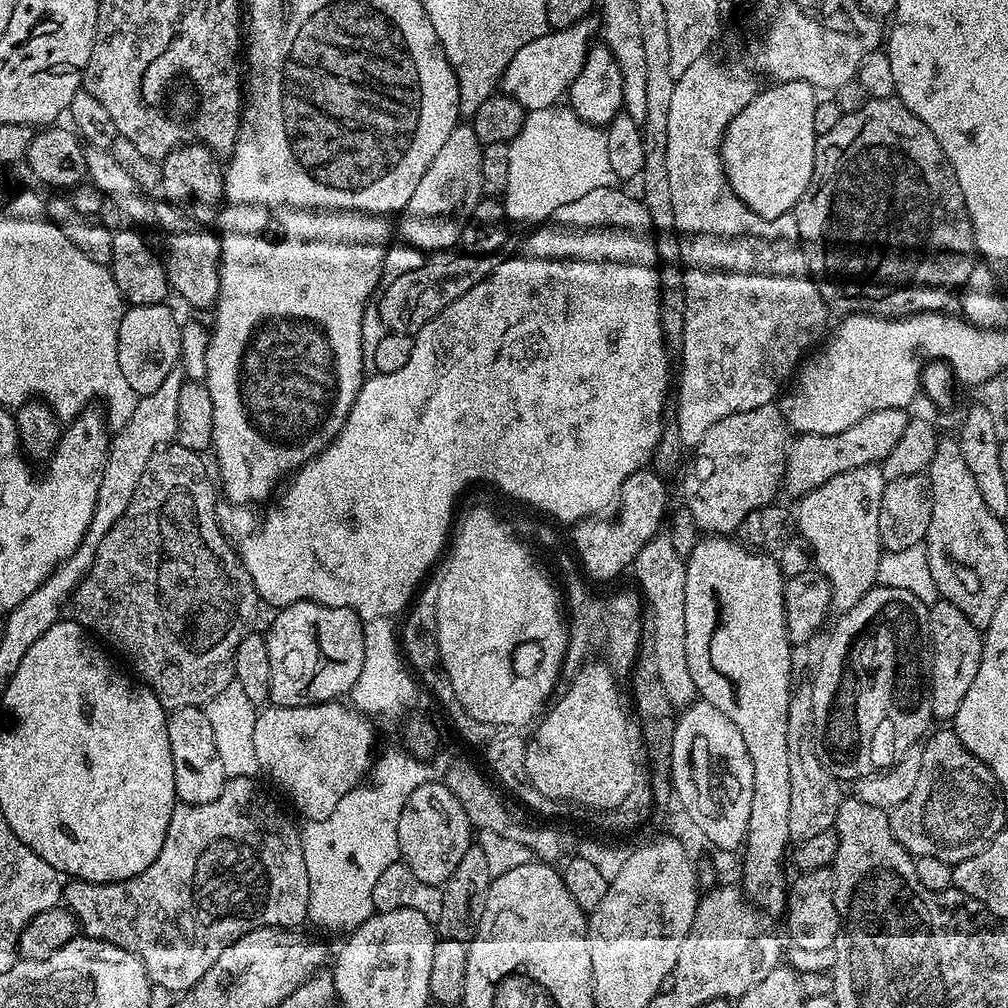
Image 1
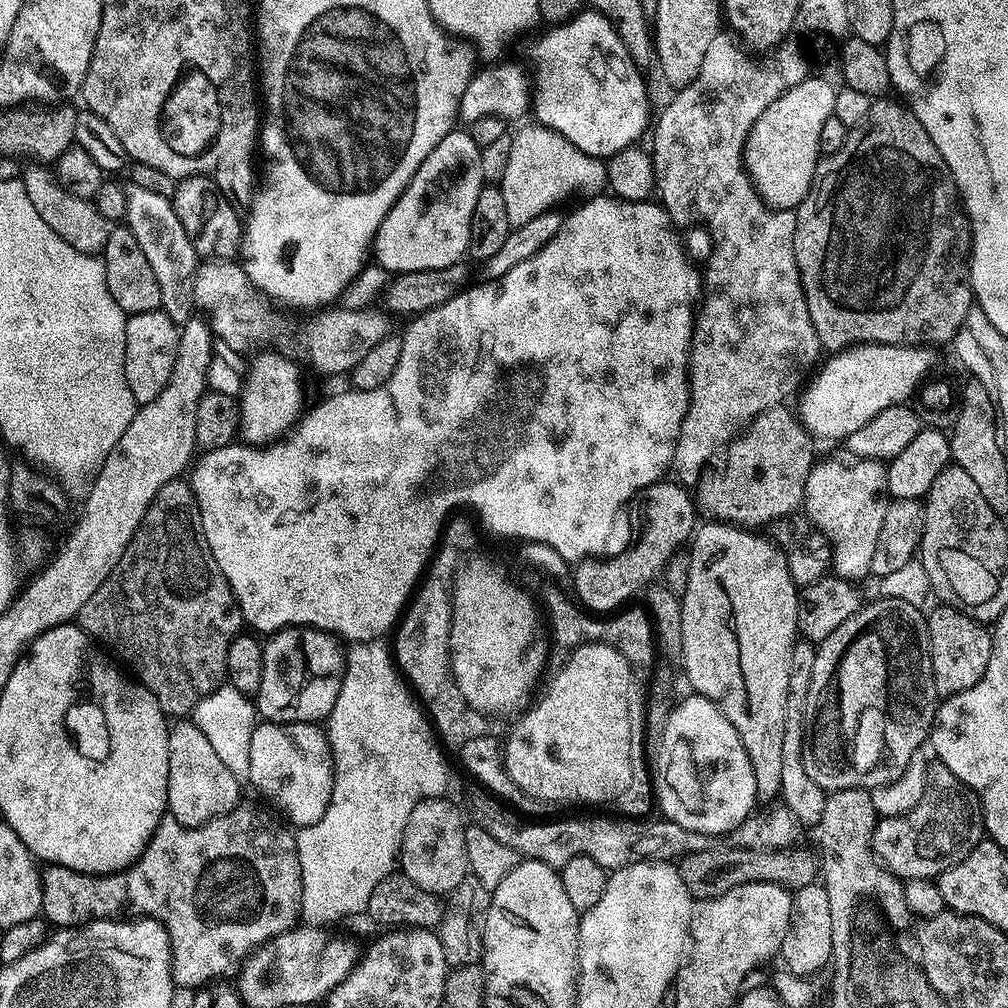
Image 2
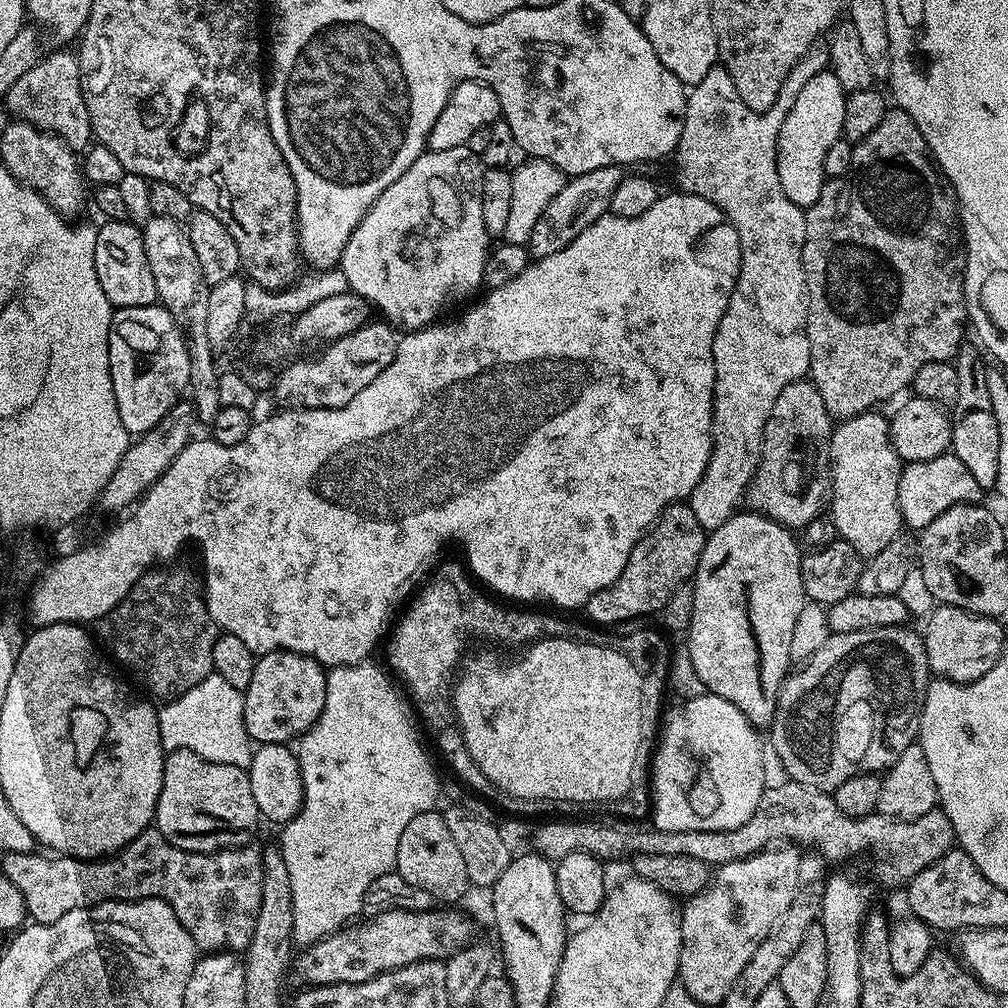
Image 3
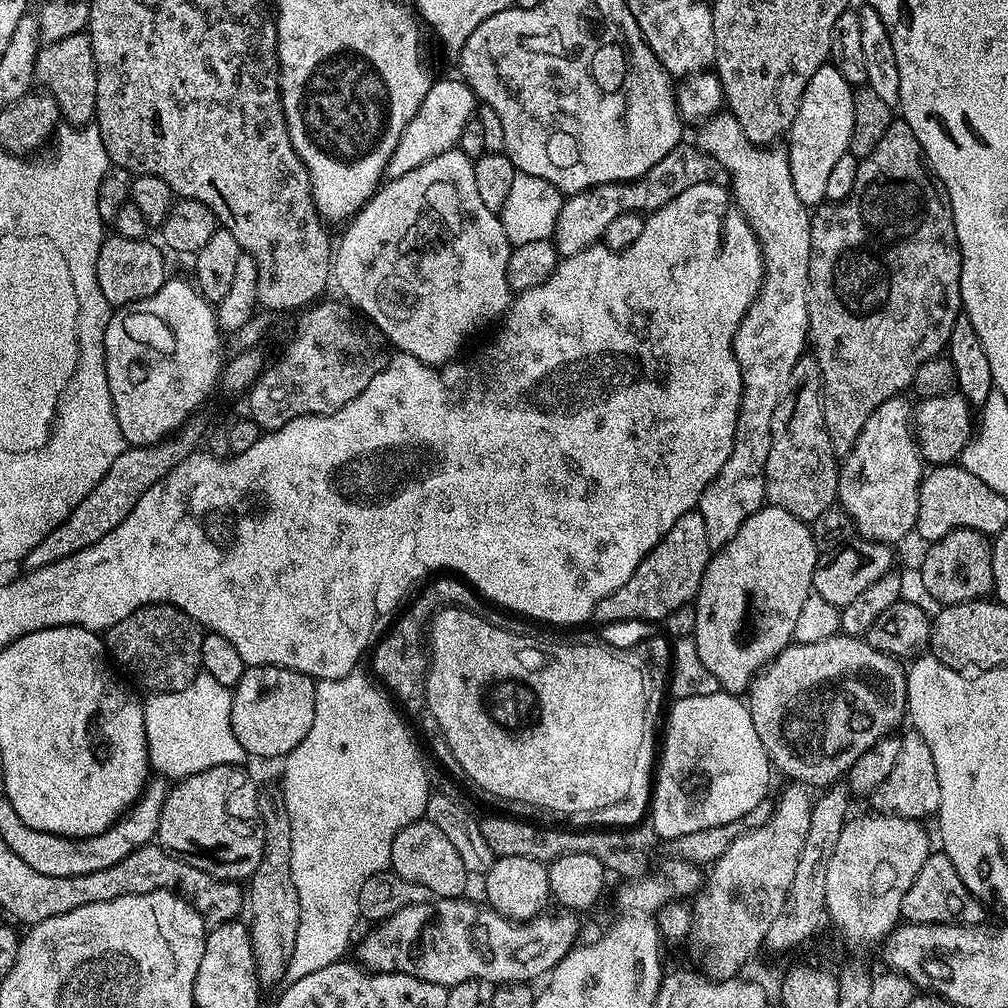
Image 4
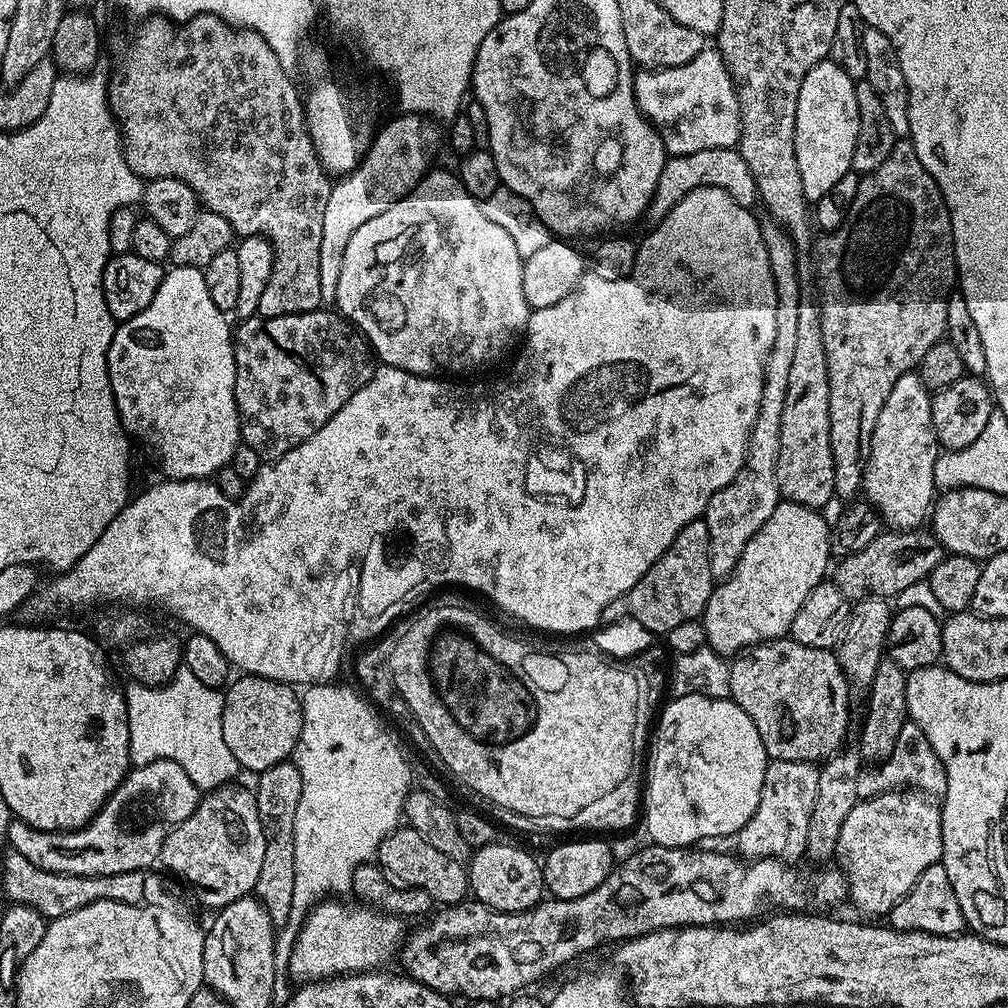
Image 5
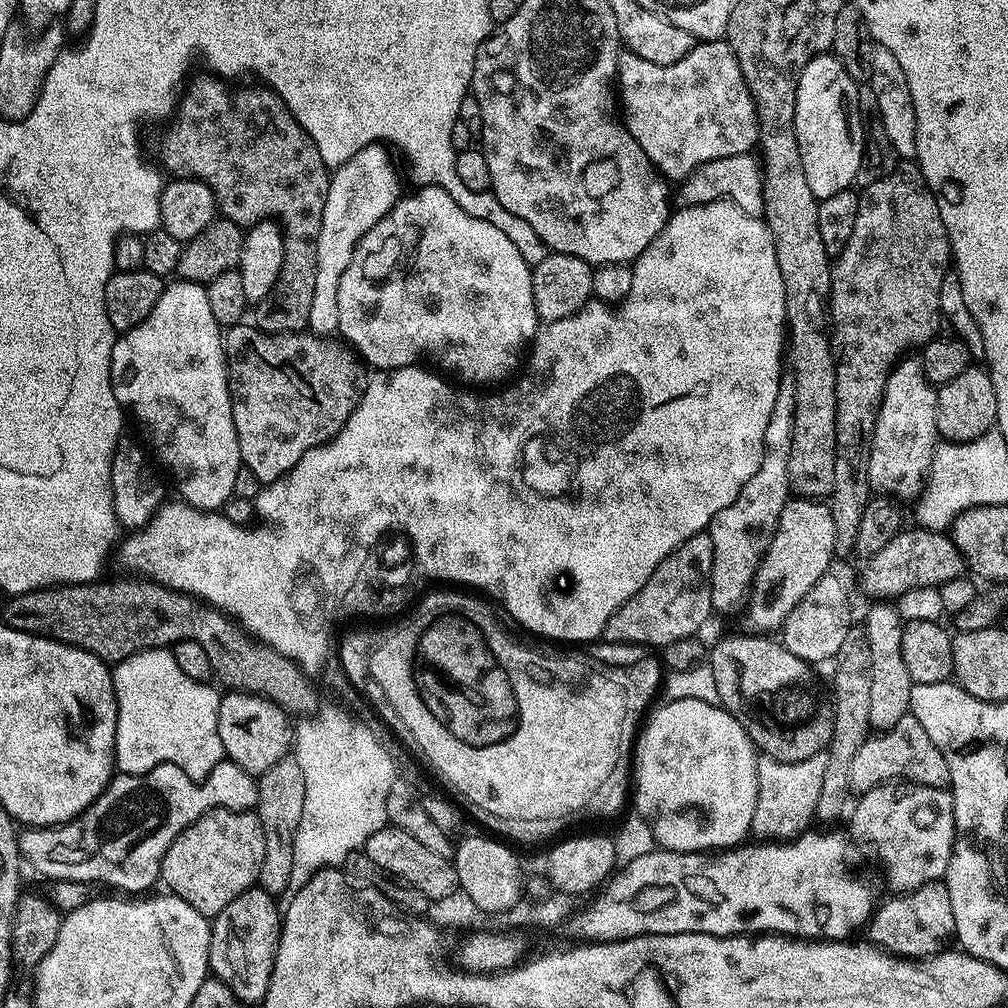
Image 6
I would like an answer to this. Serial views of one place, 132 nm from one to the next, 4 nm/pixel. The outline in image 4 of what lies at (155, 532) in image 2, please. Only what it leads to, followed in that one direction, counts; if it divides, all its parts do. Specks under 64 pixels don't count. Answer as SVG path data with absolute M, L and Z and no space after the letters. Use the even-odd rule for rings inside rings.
M147 604L107 629L106 648L111 659L115 663L117 660L142 687L149 688L149 693L177 692L190 686L201 671L204 635L205 629L172 604Z

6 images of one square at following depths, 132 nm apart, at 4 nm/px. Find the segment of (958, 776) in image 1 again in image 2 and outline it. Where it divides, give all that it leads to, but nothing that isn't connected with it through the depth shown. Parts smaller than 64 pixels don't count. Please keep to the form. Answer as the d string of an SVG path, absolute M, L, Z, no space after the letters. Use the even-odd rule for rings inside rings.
M932 762L928 766L926 794L922 794L922 802L918 802L918 806L905 816L877 819L870 847L877 861L901 881L932 880L940 877L950 866L962 862L984 835L973 797L944 764Z

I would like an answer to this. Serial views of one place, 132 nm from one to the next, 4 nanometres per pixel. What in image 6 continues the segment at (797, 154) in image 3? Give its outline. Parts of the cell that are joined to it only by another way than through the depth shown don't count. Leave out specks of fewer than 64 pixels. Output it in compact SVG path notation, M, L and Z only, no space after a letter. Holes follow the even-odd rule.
M832 54L814 57L800 75L794 126L802 158L802 170L806 174L806 183L810 185L810 190L814 190L817 201L830 198L830 194L838 194L856 184L856 175L866 155L866 133L864 121L860 118L859 93L857 81L852 80L850 74L846 74L842 62Z

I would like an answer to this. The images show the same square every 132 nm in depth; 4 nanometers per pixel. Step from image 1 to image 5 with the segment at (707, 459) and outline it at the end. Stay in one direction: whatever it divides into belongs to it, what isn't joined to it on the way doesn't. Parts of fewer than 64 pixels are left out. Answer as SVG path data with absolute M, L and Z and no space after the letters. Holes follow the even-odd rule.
M808 298L801 299L800 309L798 310L798 335L796 345L794 345L794 362L790 365L790 386L786 390L786 406L782 406L782 438L778 450L776 473L778 474L780 494L785 500L817 510L823 509L823 504L828 504L834 500L834 458L830 450L830 378L828 377L828 363L826 362L826 346L822 342L822 322L820 321L819 307L813 301L811 304Z

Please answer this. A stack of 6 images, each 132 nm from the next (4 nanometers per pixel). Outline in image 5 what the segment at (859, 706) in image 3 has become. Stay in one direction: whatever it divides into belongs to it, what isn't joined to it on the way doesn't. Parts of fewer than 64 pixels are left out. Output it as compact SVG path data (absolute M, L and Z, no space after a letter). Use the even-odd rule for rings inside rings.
M781 638L778 640L769 640L767 644L756 644L735 657L728 666L729 682L730 682L730 698L742 710L746 710L746 714L750 714L750 718L754 722L754 726L758 726L758 738L762 738L762 746L766 750L766 754L772 760L806 760L809 762L823 762L829 756L835 756L837 752L845 747L844 739L848 736L848 680L846 672L840 668L836 660L835 651L826 648L811 648L810 646L802 646L798 642L794 642L790 638Z

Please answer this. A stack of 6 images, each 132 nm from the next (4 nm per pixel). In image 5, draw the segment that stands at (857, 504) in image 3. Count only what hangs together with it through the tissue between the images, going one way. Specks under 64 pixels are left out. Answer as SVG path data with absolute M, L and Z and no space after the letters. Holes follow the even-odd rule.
M915 371L907 372L894 382L894 390L890 390L878 414L868 458L864 461L863 499L876 509L889 529L916 530L923 520L925 523L938 492L934 482L937 455L932 396Z

